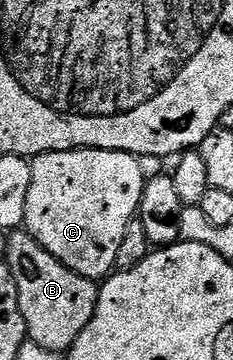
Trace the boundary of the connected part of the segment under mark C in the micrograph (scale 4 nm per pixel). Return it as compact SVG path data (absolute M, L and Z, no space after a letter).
M48 150L45 154L38 154L32 159L31 168L31 188L27 192L27 212L25 213L24 229L39 243L55 260L59 260L67 268L71 268L79 276L92 278L94 280L104 280L114 273L116 267L116 257L119 246L126 235L128 222L138 217L141 209L141 197L145 191L147 173L141 167L142 159L136 154L128 154L122 150Z

